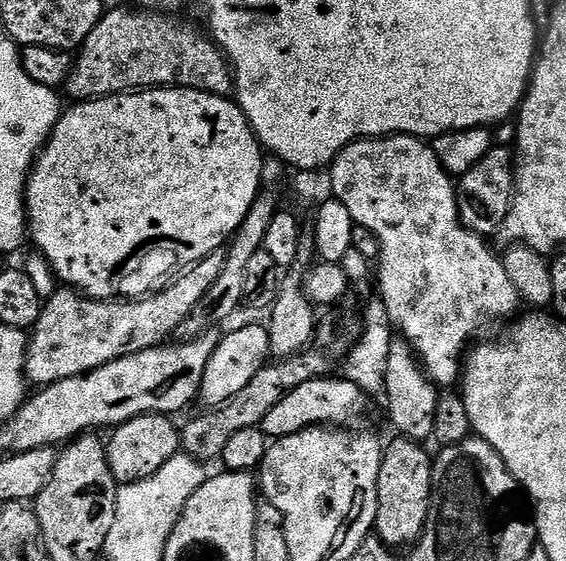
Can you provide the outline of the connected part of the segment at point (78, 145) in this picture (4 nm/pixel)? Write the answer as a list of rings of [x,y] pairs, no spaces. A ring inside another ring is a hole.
[[[167,86],[119,92],[116,96],[102,96],[99,100],[74,102],[63,111],[58,125],[54,127],[54,133],[39,153],[27,181],[27,211],[30,221],[28,232],[32,240],[34,236],[39,250],[50,259],[51,266],[58,271],[63,285],[73,286],[77,291],[96,300],[149,296],[167,278],[173,277],[179,270],[191,264],[197,264],[208,254],[219,251],[233,237],[244,222],[248,210],[252,210],[263,191],[263,163],[264,149],[258,143],[254,127],[237,102],[224,96],[201,92],[195,88]]]

